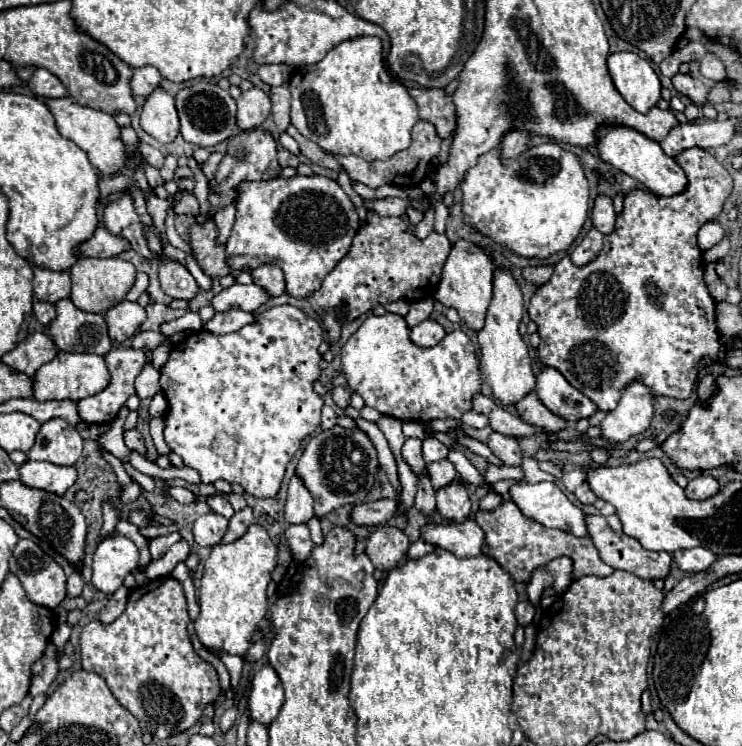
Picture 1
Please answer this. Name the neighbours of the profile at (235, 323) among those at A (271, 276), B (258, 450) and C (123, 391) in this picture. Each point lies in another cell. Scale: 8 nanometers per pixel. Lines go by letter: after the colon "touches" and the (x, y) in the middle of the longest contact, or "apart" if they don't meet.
A: apart
B: touches (232, 331)
C: apart

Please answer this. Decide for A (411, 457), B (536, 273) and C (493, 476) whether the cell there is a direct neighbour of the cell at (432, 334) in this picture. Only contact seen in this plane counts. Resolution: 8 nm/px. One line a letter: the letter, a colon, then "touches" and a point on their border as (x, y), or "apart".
A: apart
B: apart
C: apart

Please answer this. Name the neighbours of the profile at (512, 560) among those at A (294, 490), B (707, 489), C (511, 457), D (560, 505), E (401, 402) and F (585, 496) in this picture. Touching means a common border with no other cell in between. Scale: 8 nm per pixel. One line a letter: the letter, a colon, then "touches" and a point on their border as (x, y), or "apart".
A: apart
B: apart
C: apart
D: touches (546, 525)
E: apart
F: apart

